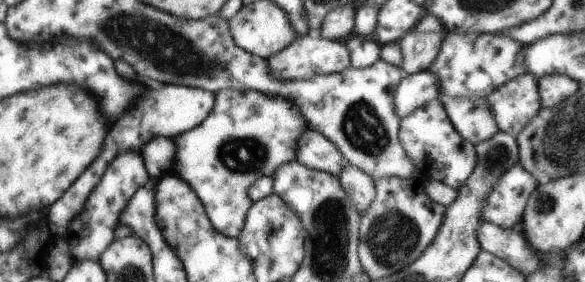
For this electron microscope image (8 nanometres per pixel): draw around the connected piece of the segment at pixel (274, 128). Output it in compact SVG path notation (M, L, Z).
M227 88L224 90L219 90L215 94L215 101L212 107L212 110L208 113L208 116L201 122L200 125L196 125L192 130L182 133L180 138L176 138L176 146L178 146L178 154L174 158L175 167L171 171L174 175L183 175L184 179L192 187L192 190L196 192L198 198L203 202L205 211L207 212L210 222L213 224L213 227L221 232L224 236L239 238L240 232L242 232L242 227L245 223L246 215L248 214L249 208L253 205L253 200L249 195L249 188L262 177L272 177L276 172L278 167L282 167L283 164L291 163L296 161L296 151L299 148L299 143L303 138L303 135L309 129L308 121L305 119L305 116L299 111L299 108L296 106L296 103L289 99L288 97L279 95L278 93L267 95L265 92L249 90L242 92L240 89L234 90L233 88Z

